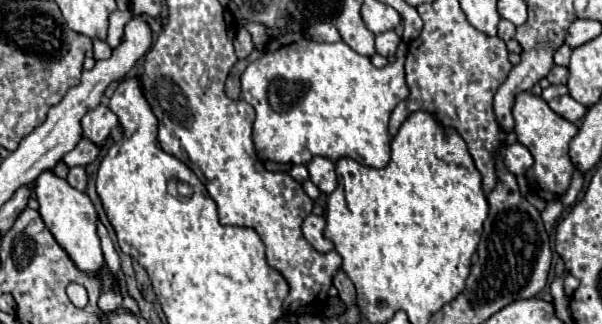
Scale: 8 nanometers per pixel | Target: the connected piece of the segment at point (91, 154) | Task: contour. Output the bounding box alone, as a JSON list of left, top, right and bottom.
[62,139,100,169]

